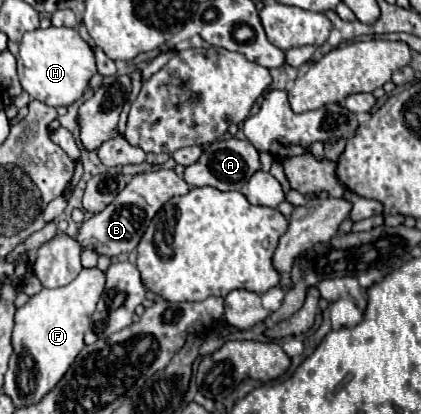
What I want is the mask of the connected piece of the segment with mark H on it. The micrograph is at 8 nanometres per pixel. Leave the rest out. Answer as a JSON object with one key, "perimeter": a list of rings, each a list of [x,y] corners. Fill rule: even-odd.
{"perimeter":[[[48,27],[24,33],[16,59],[22,89],[32,99],[38,99],[50,107],[68,107],[78,101],[86,91],[90,77],[96,73],[94,51],[80,37],[80,33],[70,27]]]}

